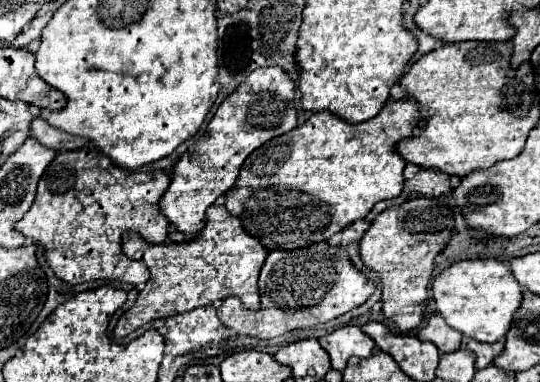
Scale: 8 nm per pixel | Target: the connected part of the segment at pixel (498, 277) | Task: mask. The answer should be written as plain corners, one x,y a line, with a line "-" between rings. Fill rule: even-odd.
475,258
461,260
443,270
433,280
433,298
437,312
441,312
449,326
479,342
499,342
505,340
505,334
511,328
513,314
521,306
523,288
515,280
507,262

